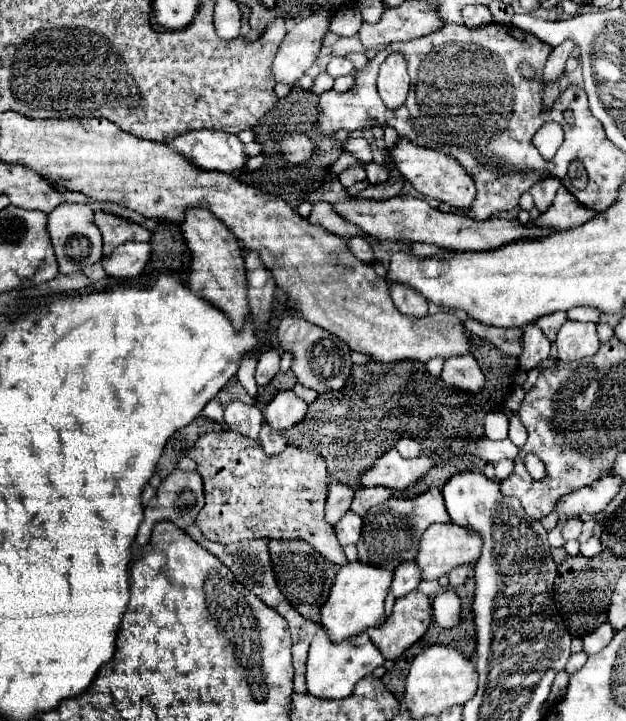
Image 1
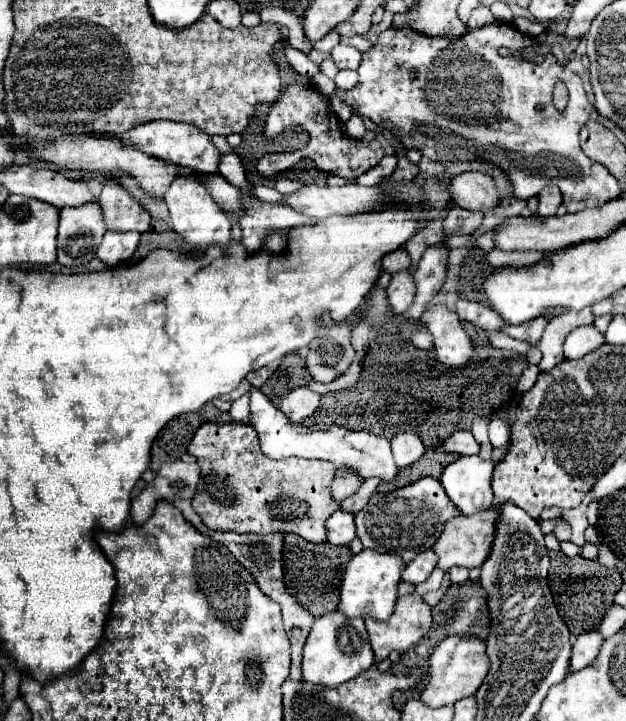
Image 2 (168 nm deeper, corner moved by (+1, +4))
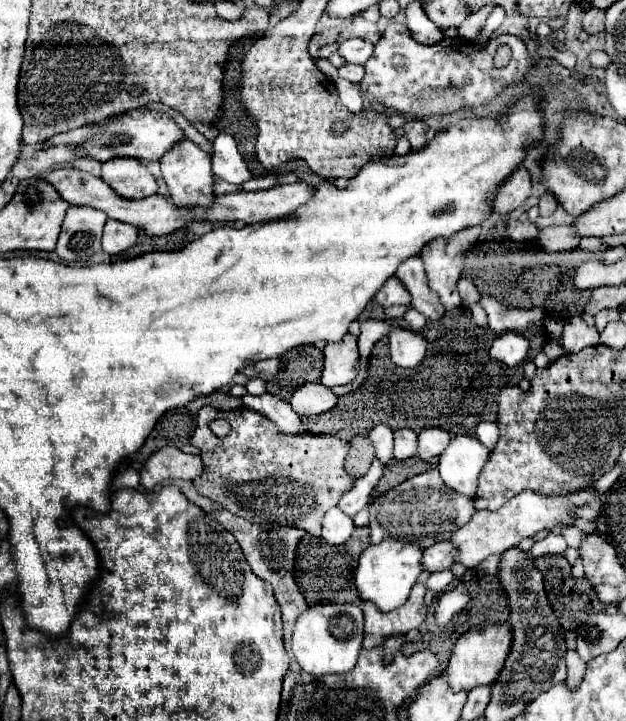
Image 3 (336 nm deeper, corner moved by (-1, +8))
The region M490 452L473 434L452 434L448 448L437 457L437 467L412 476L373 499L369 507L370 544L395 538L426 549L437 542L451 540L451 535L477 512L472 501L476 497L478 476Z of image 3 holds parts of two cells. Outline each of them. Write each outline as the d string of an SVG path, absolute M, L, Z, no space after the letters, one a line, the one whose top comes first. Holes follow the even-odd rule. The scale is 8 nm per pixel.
M452 434L448 448L437 457L442 481L460 494L476 497L478 476L490 452L473 434Z
M437 467L408 478L398 486L375 498L370 505L370 544L380 544L388 538L412 542L426 549L451 535L471 520L477 512L473 498L460 494L444 484Z

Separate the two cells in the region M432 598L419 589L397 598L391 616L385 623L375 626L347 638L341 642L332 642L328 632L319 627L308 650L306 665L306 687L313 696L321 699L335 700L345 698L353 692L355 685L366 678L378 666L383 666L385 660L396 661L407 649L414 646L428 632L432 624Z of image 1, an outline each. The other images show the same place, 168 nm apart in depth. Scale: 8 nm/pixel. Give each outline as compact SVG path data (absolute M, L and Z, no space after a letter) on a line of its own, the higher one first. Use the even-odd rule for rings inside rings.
M419 589L413 590L413 592L406 596L395 600L392 609L393 612L391 612L391 616L385 619L384 624L366 631L367 635L371 637L373 644L383 654L385 660L396 661L407 649L414 646L415 643L418 643L423 635L428 632L428 628L433 621L431 603L432 598L420 592Z
M319 627L308 650L306 665L306 687L313 696L321 699L335 700L345 698L353 692L355 685L366 678L378 666L383 666L385 658L379 648L373 644L367 632L341 642L332 642L328 632Z

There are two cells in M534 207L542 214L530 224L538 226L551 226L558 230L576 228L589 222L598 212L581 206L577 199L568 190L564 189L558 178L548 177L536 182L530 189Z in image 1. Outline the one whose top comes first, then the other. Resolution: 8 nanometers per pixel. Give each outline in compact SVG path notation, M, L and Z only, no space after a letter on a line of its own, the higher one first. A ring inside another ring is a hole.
M552 177L536 182L536 184L530 189L530 194L534 201L534 207L541 213L546 212L554 201L561 185L561 181L558 178Z
M561 185L550 208L540 214L535 220L531 219L530 224L538 226L548 225L558 230L567 230L581 226L581 224L585 224L585 222L595 218L595 216L598 216L598 212L581 206L577 199Z

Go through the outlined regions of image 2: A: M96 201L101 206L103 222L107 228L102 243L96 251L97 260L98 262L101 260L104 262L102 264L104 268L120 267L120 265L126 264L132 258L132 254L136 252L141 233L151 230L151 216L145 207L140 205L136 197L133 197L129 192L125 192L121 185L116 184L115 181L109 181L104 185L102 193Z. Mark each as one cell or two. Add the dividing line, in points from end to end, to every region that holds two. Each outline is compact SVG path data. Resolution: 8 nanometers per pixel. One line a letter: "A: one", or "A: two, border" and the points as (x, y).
A: two, border (107, 230), (137, 230), (141, 232)

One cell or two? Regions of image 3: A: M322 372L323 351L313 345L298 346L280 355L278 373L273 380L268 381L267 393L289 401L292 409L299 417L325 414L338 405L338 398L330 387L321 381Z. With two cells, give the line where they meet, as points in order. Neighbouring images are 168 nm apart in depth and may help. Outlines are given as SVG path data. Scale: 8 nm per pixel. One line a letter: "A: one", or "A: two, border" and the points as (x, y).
A: two, border (320, 381), (306, 380), (293, 392), (290, 400)

